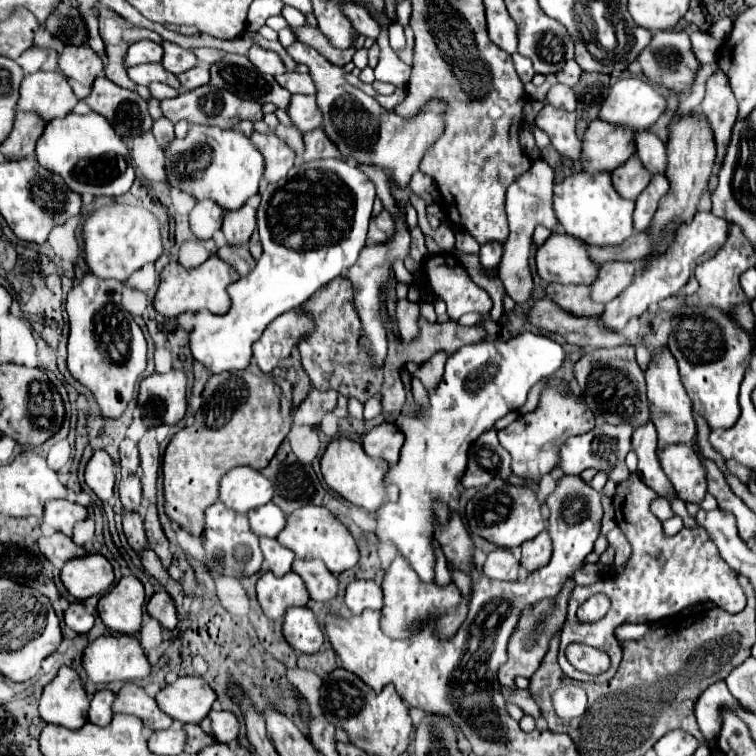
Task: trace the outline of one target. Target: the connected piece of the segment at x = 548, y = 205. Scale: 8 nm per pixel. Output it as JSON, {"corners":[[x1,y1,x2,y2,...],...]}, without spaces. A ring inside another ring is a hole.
{"corners":[[532,161,530,171,520,175,510,187,506,195,506,215,510,225,510,235,504,243,504,255,502,265,498,265,498,275,504,283,506,293,516,301,524,303,532,299,534,293,534,281,530,271,530,247,532,247,532,233,536,225,543,225,553,231,558,224,558,219,552,209,552,195,554,195,554,169,544,161]]}

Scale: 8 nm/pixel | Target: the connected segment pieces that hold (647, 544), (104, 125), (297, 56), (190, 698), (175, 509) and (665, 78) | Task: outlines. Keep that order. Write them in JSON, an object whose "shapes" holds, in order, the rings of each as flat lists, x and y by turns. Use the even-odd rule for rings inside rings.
{"shapes":[[[634,473,626,483,620,483,616,495,612,499,616,511,616,523,624,531,626,539,632,545,630,561,622,575,604,577,596,585,590,587,574,587,568,601,568,617,562,627,562,643,558,653,558,663,570,679,576,681,594,681,608,683,620,665,620,645,614,637,614,629,622,623,652,623,670,615,684,611,696,603,716,603,720,609,728,613,738,613,746,605,746,595,738,583,738,573,720,557,716,543,704,527,684,527,674,537,662,535,662,525,650,509,650,504,658,494,650,489,642,479],[604,593,610,599,610,611,596,623,580,623,576,617,578,607,588,601,592,595],[570,643,582,643,596,647,608,653,611,659,610,669,598,677,580,673,566,659,566,647]],[[68,113,66,117,52,119,42,137,36,143,36,159,42,163,42,167,58,173,64,177,66,185,76,191,76,193,92,193,92,195,108,195,108,197,120,197,130,191,134,183,134,167,132,159,128,153,126,143,122,141,120,135,112,129,112,125,98,113,88,113,88,115,78,115,78,113]],[[294,43,286,49,294,61,304,63,310,69,310,77,318,89,316,101,322,111,322,129,328,139,338,147,342,157,354,157,358,165,374,165,386,171,388,179,404,189,410,183,410,177,418,169,422,159,422,151,438,139,442,133,442,103,434,103,434,107,426,107,414,123,406,123,394,111,384,109,374,97,368,97,364,91,356,89,346,81,346,71,330,61,326,61,316,49,306,47,302,43]],[[178,677,158,695,158,707,180,723,200,723,212,709,216,693,200,677]],[[252,363,244,371,220,373,212,375,206,383,202,393,202,407,194,415,194,423,178,431,162,459,162,473,164,473,164,511,172,523,178,523,186,533,202,537,204,529,204,509,210,507,218,499,220,479,232,469,242,463,254,463,254,469,264,469,270,459,274,457,276,449,284,441,290,431,292,417,290,417,290,401,282,397,282,387,274,381,272,375,258,371,258,365]],[[674,29,672,31,656,31,650,45,638,55,638,63,642,65,642,71,650,81,654,81,662,87,670,87,676,93,684,93,692,87,692,81,700,67,696,57,692,55,688,35,684,31,674,31]]]}

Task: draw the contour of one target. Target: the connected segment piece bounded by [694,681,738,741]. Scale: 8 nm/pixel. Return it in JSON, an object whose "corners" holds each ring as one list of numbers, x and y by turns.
{"corners":[[714,683,710,685,696,701,696,719,700,725,702,735,708,741,714,741,720,733,720,725,722,725,722,705,730,705,730,707,738,707,738,701,732,697,732,693,728,691,726,683]]}

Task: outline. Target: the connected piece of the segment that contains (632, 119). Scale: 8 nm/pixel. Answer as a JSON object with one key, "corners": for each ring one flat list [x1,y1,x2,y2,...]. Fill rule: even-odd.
{"corners":[[638,77,618,79,600,109,600,119,608,123,630,123,636,131,648,129,664,113,666,99,660,87]]}

